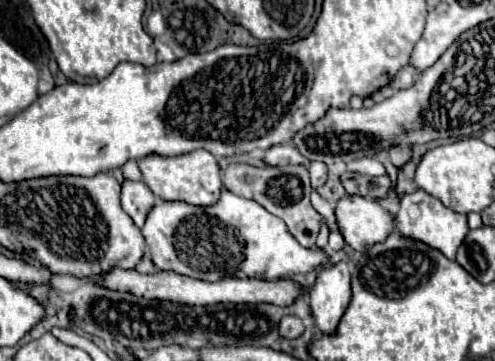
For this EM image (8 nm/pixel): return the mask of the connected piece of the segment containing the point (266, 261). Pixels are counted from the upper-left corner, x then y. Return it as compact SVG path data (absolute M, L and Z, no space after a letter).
M222 190L220 200L212 206L192 206L156 198L142 226L142 234L150 248L152 262L160 270L206 282L218 282L222 278L288 278L292 274L310 272L328 260L328 254L320 248L302 248L278 216L264 210L258 202L228 190Z

